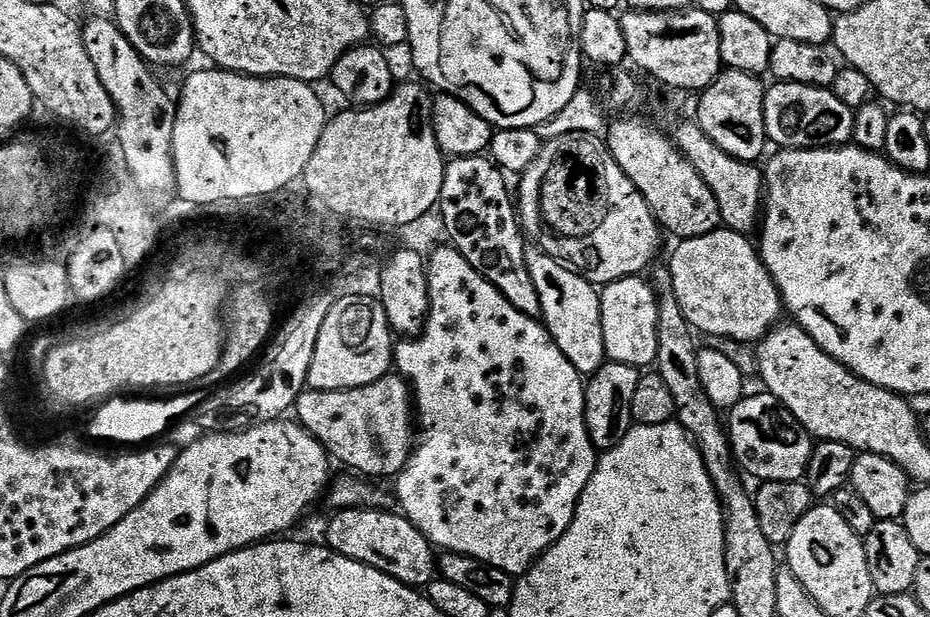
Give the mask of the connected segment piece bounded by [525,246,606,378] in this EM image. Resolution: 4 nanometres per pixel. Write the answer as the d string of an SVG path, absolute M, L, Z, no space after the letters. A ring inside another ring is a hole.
M532 246L525 254L530 279L538 292L541 302L542 323L552 335L552 340L570 358L570 362L588 378L606 363L604 339L602 338L602 314L600 313L600 292L597 285L577 274L568 265Z

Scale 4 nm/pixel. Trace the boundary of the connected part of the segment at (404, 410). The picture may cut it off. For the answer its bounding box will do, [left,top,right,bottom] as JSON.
[294,374,414,478]

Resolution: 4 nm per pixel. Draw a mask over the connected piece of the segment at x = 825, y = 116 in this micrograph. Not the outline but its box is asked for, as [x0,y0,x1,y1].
[764,82,857,149]

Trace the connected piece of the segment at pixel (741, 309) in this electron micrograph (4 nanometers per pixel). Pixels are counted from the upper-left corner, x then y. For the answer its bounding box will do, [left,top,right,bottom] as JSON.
[672,226,782,345]

